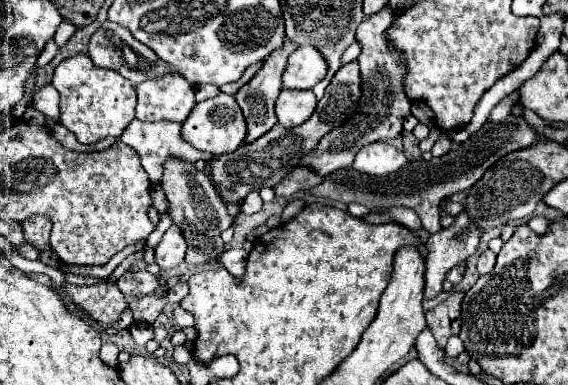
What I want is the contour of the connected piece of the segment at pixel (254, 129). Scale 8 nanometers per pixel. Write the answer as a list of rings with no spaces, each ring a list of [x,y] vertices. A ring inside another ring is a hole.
[[[285,39],[283,47],[281,47],[279,51],[275,51],[275,53],[271,53],[269,59],[265,59],[263,69],[261,69],[247,85],[243,85],[243,87],[237,91],[237,95],[235,95],[237,105],[241,107],[241,111],[243,111],[243,115],[245,115],[245,121],[247,121],[245,145],[247,145],[249,141],[255,141],[257,137],[265,135],[265,133],[277,123],[277,117],[275,117],[273,107],[275,107],[275,99],[279,97],[279,91],[281,91],[281,73],[283,73],[285,65],[287,65],[287,57],[289,57],[295,49],[297,49],[297,43]]]

